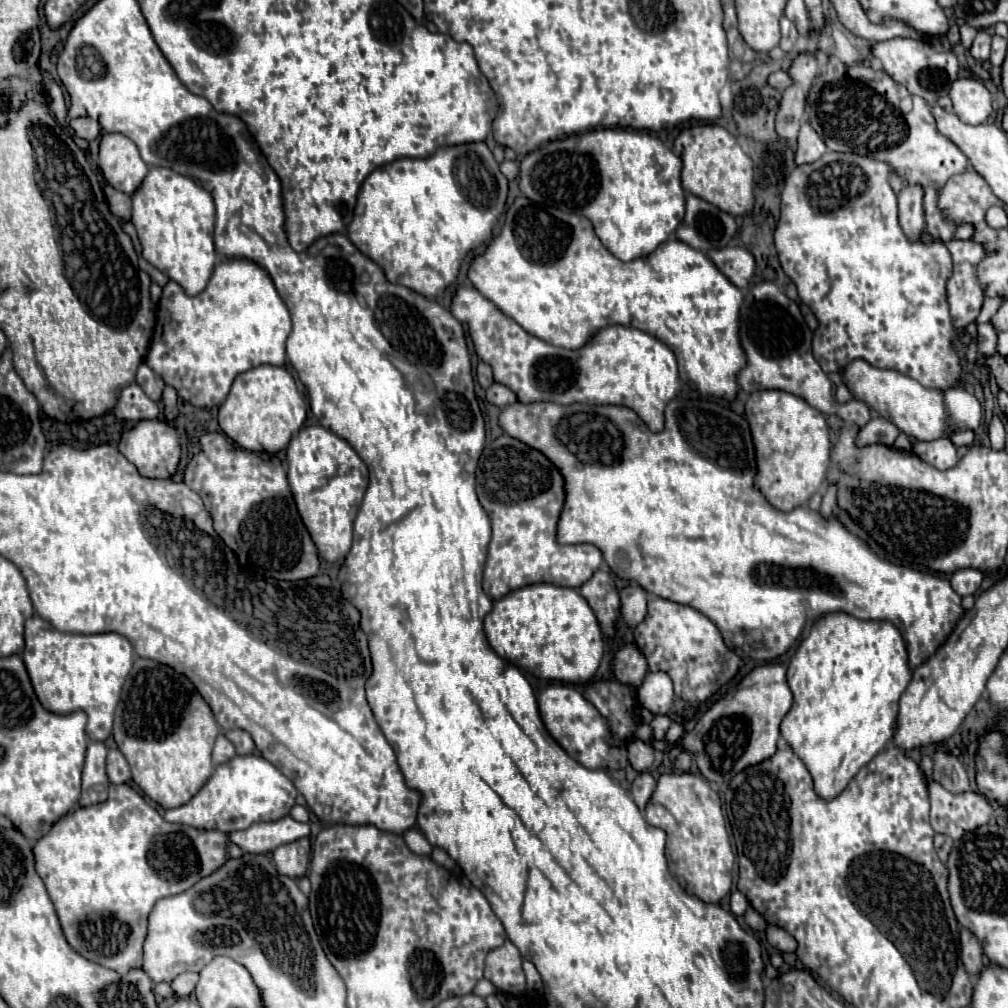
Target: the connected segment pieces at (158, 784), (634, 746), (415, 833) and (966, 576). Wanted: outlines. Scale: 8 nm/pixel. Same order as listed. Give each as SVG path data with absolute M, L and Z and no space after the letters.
M134 660L114 714L112 736L130 764L132 780L148 798L164 810L186 804L212 774L210 754L218 734L210 706L186 676L154 660Z
M632 740L628 744L628 760L638 772L646 772L654 762L654 758L648 758L648 744L644 744L642 740Z
M418 828L408 830L408 832L404 834L404 840L406 840L406 844L408 844L408 848L410 848L412 852L418 852L420 856L430 856L432 846L430 846L430 842L424 838L424 834L422 834Z
M966 568L966 570L958 570L958 572L952 574L950 586L960 596L970 596L970 594L974 594L980 588L982 580L984 580L982 572L978 572L976 568Z

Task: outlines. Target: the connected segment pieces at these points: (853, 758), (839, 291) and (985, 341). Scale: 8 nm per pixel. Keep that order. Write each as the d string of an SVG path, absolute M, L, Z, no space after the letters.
M844 612L818 618L790 660L788 686L794 694L792 708L780 724L782 738L804 762L814 778L816 794L830 800L838 796L852 776L892 742L898 728L898 700L912 680L902 634L890 622L864 622Z
M826 152L820 160L794 168L794 172L788 176L786 186L782 190L780 220L778 220L778 226L774 232L778 260L780 260L780 266L786 272L786 276L796 284L800 300L810 306L810 310L816 314L816 318L820 322L820 326L814 332L812 352L824 372L838 372L844 366L848 366L852 360L866 360L868 364L872 364L876 368L898 370L898 372L910 376L912 380L920 382L926 388L946 390L946 388L954 386L954 382L960 378L960 358L952 350L956 332L952 328L948 302L946 302L946 280L952 274L952 258L940 240L936 240L934 244L922 244L920 240L910 244L906 240L906 236L902 234L900 224L898 224L898 206L896 206L898 202L896 202L896 194L892 192L892 188L888 184L888 174L890 174L890 166L886 162L858 156L858 154L840 154L840 152Z
M978 324L978 334L976 334L976 342L978 342L978 352L980 354L996 354L996 330L992 328L992 324Z

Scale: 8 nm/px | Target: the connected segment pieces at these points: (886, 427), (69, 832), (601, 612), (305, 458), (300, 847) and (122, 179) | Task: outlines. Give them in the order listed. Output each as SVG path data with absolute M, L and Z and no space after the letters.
M874 418L858 434L858 446L866 446L866 444L894 446L896 438L898 438L898 428L892 422L884 418Z
M110 784L110 792L108 792L106 802L92 804L92 806L78 806L76 810L62 816L62 820L58 820L58 824L54 824L54 828L50 828L50 832L34 844L34 860L36 860L38 876L42 876L42 882L46 884L50 900L56 908L56 912L58 912L58 920L60 920L60 926L62 926L62 932L64 932L68 944L80 956L84 956L86 960L92 960L92 962L96 962L104 968L110 968L118 974L126 974L130 968L140 968L142 966L142 944L144 944L144 938L146 938L148 914L154 908L156 900L180 894L180 892L188 890L190 886L194 886L200 878L218 870L226 862L226 848L224 848L226 842L228 842L228 836L224 832L218 832L218 830L200 830L200 828L192 828L192 826L184 826L184 824L170 824L136 790L132 790L126 784Z
M606 570L594 572L594 576L580 586L580 594L588 600L590 608L598 616L602 630L606 634L614 634L614 622L618 618L620 598L612 576Z
M304 426L286 448L288 484L298 514L308 528L318 554L326 562L342 560L352 544L352 524L368 488L368 468L348 442L322 426Z
M310 838L282 844L272 852L272 856L278 872L290 878L300 878L306 874L310 862Z
M102 134L98 164L108 184L128 196L140 188L148 172L136 144L124 134Z

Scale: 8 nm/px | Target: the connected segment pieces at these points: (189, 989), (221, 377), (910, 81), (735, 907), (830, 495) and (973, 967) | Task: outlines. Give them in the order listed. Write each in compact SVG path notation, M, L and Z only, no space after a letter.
M184 972L184 974L176 976L176 978L170 982L170 986L172 986L172 990L174 990L176 996L184 998L184 996L190 996L190 994L194 992L196 982L198 982L198 974L196 974L196 972Z
M224 258L212 272L208 288L198 296L186 296L184 290L176 282L168 282L164 286L160 306L158 306L158 322L154 338L150 344L146 364L164 378L166 384L174 386L178 396L198 408L218 406L226 400L228 390L234 378L250 368L272 364L282 366L286 360L286 338L292 330L290 314L282 298L278 296L274 282L268 272L254 262Z
M894 38L886 42L876 42L872 54L882 62L884 72L898 84L906 86L910 94L922 96L930 104L936 104L940 96L946 96L952 82L958 78L958 58L952 52L936 52L928 44L912 38Z
M734 892L734 894L730 896L730 910L732 910L736 916L742 916L742 914L746 912L746 908L748 908L746 896L740 894L740 892Z
M828 486L826 492L824 492L824 500L822 500L822 508L820 508L820 516L822 518L828 518L832 514L836 506L836 488L834 486Z
M970 930L960 932L960 946L962 946L962 962L966 972L972 978L978 978L980 972L984 970L984 956L982 956L982 946L978 938Z

